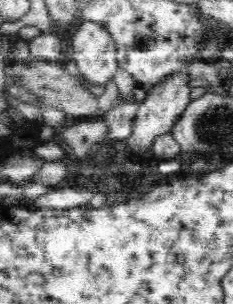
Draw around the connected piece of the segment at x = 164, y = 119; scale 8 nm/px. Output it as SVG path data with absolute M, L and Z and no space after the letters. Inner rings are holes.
M179 75L179 77L171 77L169 81L163 81L158 86L153 86L148 91L147 97L141 101L135 117L132 119L132 134L126 139L129 151L139 153L138 155L147 155L152 152L153 142L156 142L158 137L172 133L172 129L181 119L191 101L188 81L189 75Z

